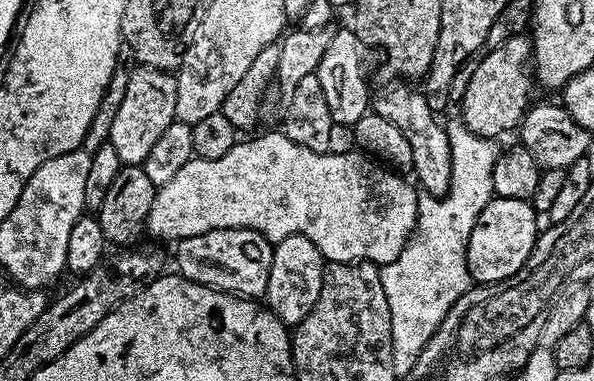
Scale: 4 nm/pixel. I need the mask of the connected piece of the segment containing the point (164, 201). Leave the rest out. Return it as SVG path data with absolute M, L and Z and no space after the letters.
M279 130L276 131L270 132L269 135L260 135L257 139L248 139L245 143L244 140L238 141L232 146L230 153L225 153L224 156L217 159L197 159L194 157L190 161L186 161L186 165L182 165L181 171L174 177L170 177L170 181L166 181L166 185L156 188L154 205L150 207L146 224L147 234L149 236L152 234L156 239L179 241L186 237L198 237L198 233L210 233L214 229L241 227L242 229L254 229L258 233L262 233L267 239L272 240L273 244L281 243L283 239L291 235L310 237L310 241L314 241L314 245L318 245L318 249L324 254L328 263L362 263L367 261L383 265L394 261L394 257L398 257L398 253L402 253L402 249L412 238L412 230L416 227L417 188L411 182L408 184L403 179L405 177L403 174L381 165L375 158L369 157L359 150L354 149L350 153L342 153L341 155L311 152L310 149L295 144L290 137Z

